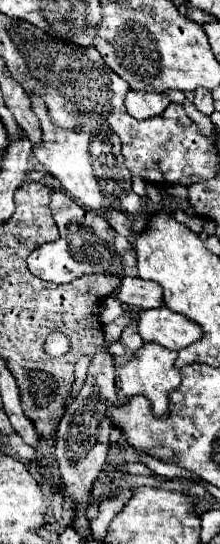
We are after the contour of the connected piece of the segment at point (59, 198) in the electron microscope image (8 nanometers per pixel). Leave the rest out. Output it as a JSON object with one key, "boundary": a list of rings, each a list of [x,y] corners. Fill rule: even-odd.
{"boundary":[[[53,188],[49,208],[59,228],[59,240],[53,244],[43,244],[29,254],[27,266],[31,274],[55,284],[65,284],[71,282],[73,278],[91,272],[137,276],[137,256],[133,244],[125,236],[117,234],[103,216],[87,212],[85,208],[75,204],[67,194],[63,194],[59,188]]]}

